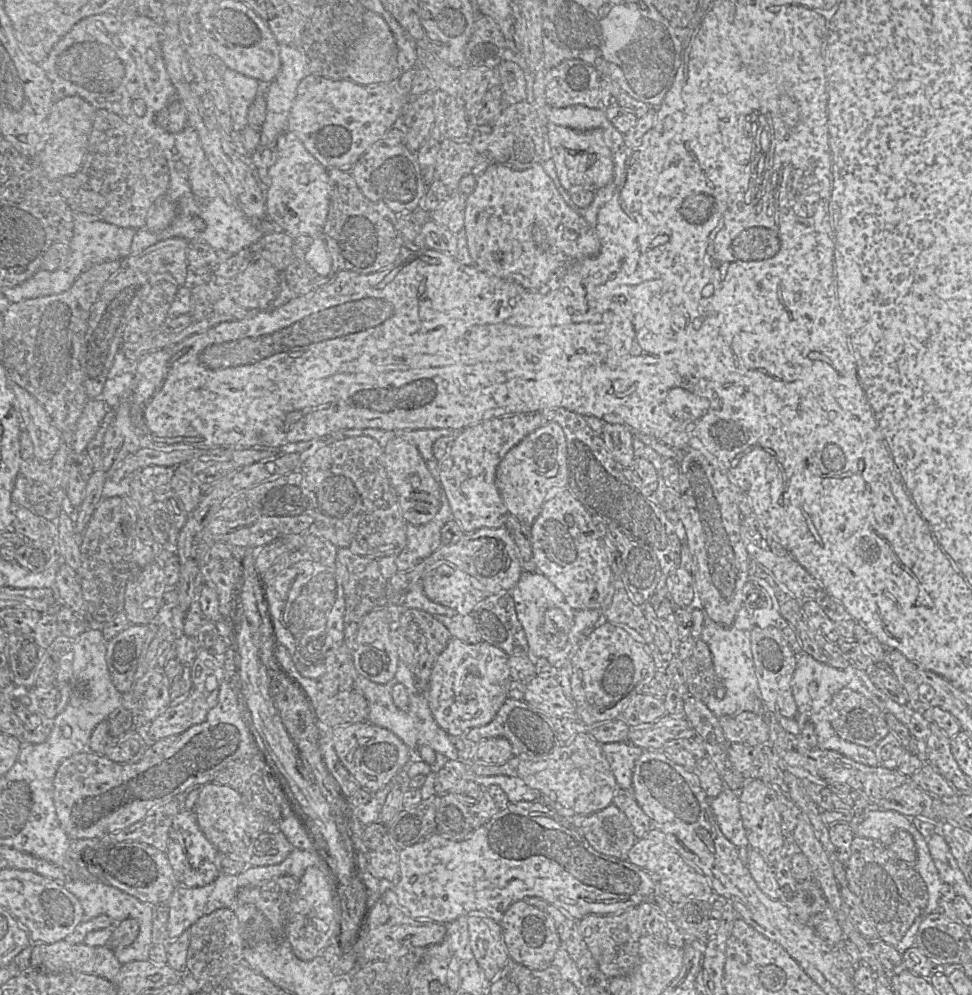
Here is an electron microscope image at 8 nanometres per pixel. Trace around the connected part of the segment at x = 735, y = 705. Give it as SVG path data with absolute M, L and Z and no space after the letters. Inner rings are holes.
M744 605L738 611L732 625L728 627L713 622L705 615L700 639L709 647L715 673L724 684L726 693L722 699L718 699L714 694L709 694L701 701L717 717L743 711L762 713L763 710L767 710L760 697L751 650L751 632L755 626L750 607Z

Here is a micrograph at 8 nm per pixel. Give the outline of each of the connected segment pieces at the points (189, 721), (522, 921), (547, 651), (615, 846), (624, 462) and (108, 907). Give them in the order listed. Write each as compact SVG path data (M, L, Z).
M200 649L195 661L189 667L189 674L192 687L188 696L185 699L171 701L170 706L149 723L147 733L153 744L161 739L181 734L190 727L202 723L209 711L216 706L220 685L225 680L225 669L215 654L210 650Z
M523 900L514 902L499 922L510 959L530 969L542 970L552 964L561 940L552 918Z
M523 571L517 585L511 591L511 595L515 603L517 617L527 638L529 646L528 655L544 658L553 667L557 669L562 668L567 659L571 659L573 654L577 651L579 642L576 642L576 637L569 636L567 644L563 648L555 648L550 645L543 633L543 615L549 608L558 608L562 610L568 618L573 620L576 611L566 602L562 592L544 575L536 571Z
M614 804L587 816L581 831L596 851L624 860L638 840L629 819Z
M605 423L601 437L614 459L623 467L632 468L635 459L634 432L624 424Z
M72 878L65 881L63 885L79 900L83 908L82 922L88 922L100 915L110 917L114 923L119 923L127 918L135 919L139 924L138 937L131 945L116 949L114 951L115 957L122 965L133 961L149 960L149 950L152 945L152 916L154 906L143 903L113 886L95 880Z

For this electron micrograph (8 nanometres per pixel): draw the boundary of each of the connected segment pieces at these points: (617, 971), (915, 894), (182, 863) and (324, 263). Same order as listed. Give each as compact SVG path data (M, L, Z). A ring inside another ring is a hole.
M643 902L616 915L587 915L579 920L579 931L600 970L609 978L628 975L637 967L642 937L653 938L680 949L688 944L676 922L649 902Z
M855 836L851 843L851 854L845 866L847 886L858 899L864 918L874 928L877 938L896 946L906 935L916 920L922 920L929 900L928 888L914 867L914 863L900 859L894 852L880 841Z
M183 810L174 817L165 854L179 886L204 887L212 883L220 874L217 867L219 852L200 829L193 810Z
M291 133L280 135L274 146L277 152L277 160L268 169L270 184L267 185L267 219L277 229L292 238L301 235L313 238L313 243L305 255L305 260L317 274L328 276L332 261L322 239L323 226L330 205L328 170Z

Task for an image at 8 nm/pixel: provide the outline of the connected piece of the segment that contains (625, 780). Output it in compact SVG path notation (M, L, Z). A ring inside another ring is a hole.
M630 742L603 743L601 748L608 760L619 788L632 788L632 773L635 762L646 749Z

